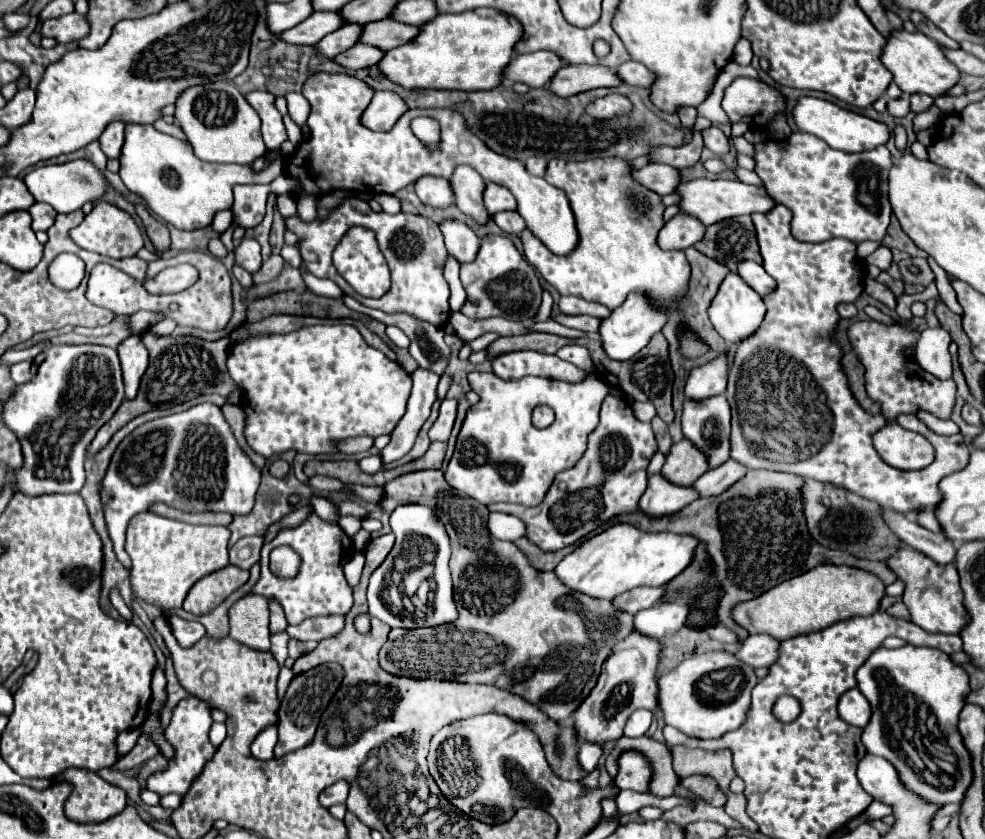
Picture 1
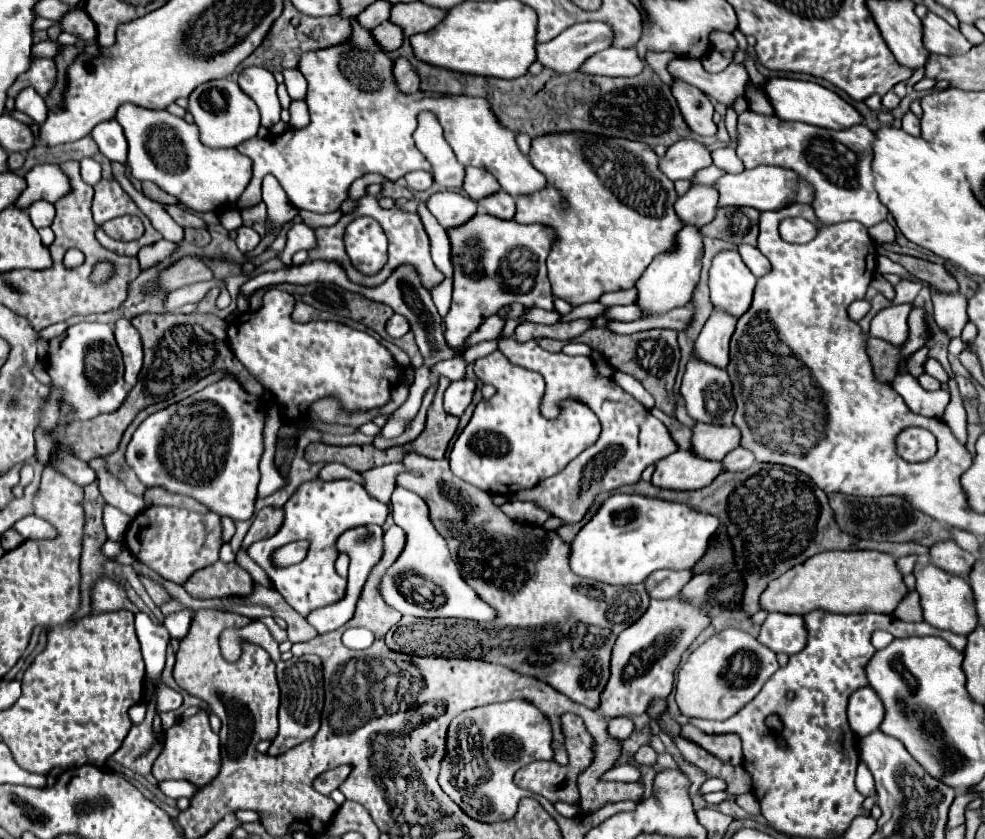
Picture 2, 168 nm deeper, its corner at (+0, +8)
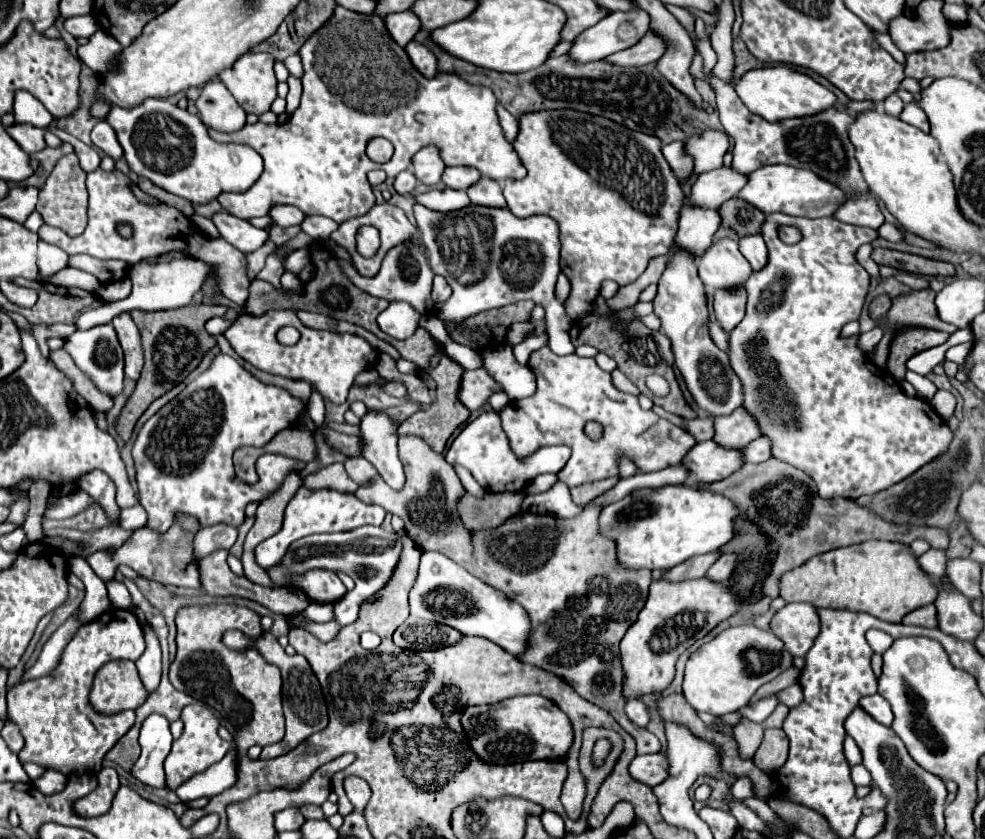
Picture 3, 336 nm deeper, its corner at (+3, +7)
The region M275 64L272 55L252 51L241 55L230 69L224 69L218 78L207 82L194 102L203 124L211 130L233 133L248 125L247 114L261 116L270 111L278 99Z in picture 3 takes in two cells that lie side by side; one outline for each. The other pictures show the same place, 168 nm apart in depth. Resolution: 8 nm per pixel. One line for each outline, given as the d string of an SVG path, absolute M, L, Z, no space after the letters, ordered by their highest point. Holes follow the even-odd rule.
M263 52L241 55L218 78L237 99L247 114L261 116L278 99L274 57Z
M219 78L207 82L200 94L194 103L208 129L233 133L248 125L247 112Z

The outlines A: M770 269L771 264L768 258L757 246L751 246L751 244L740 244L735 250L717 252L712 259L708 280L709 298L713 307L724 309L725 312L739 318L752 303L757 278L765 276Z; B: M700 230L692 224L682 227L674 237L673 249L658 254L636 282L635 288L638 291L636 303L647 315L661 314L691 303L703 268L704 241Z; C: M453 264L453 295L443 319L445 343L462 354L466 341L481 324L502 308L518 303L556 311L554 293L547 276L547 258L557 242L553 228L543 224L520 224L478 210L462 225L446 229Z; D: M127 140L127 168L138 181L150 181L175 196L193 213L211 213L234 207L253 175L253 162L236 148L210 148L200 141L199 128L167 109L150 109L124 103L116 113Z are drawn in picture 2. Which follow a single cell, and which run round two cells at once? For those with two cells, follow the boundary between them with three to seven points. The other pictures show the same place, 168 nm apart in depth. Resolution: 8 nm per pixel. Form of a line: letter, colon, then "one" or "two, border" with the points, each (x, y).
A: two, border (737, 249), (743, 263), (756, 278)
B: one
C: one
D: one

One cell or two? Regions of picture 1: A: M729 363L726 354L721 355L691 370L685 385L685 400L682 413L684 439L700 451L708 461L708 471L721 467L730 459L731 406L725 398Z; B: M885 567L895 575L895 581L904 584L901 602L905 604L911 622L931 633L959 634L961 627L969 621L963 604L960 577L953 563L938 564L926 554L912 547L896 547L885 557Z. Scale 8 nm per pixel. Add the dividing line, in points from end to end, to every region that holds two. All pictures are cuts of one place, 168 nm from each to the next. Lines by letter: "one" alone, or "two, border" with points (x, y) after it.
A: two, border (723, 394), (720, 393), (700, 401), (685, 399)
B: one

